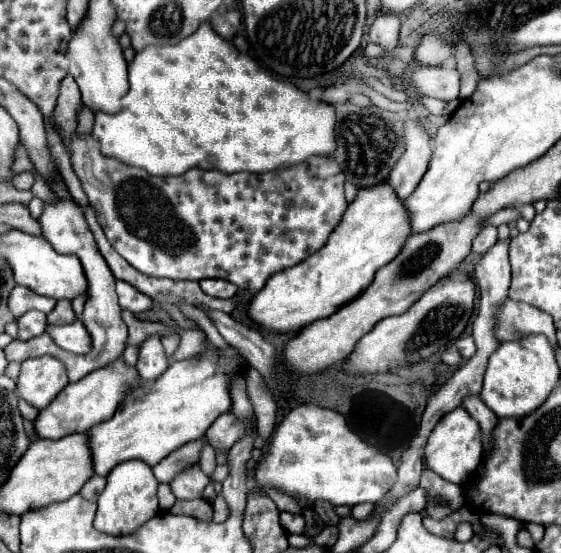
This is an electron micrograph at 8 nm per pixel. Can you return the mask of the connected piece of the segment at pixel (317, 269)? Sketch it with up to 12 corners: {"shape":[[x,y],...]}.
{"shape":[[388,182],[326,246],[270,276],[248,316],[294,332],[362,294],[412,234]]}

